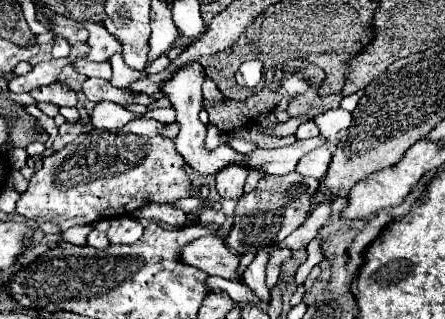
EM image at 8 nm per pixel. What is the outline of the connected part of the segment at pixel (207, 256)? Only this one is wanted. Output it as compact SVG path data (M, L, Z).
M202 236L200 240L192 240L192 244L184 246L182 260L208 272L210 276L244 282L240 274L240 256L230 252L224 238Z

